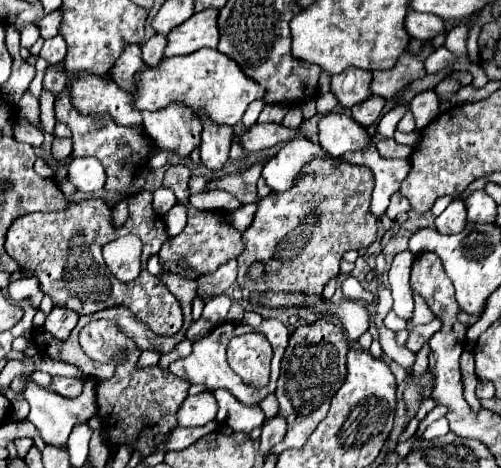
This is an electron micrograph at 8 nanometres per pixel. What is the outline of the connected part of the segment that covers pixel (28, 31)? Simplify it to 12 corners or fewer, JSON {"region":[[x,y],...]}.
{"region":[[22,26],[22,46],[30,48],[38,38],[38,26]]}

